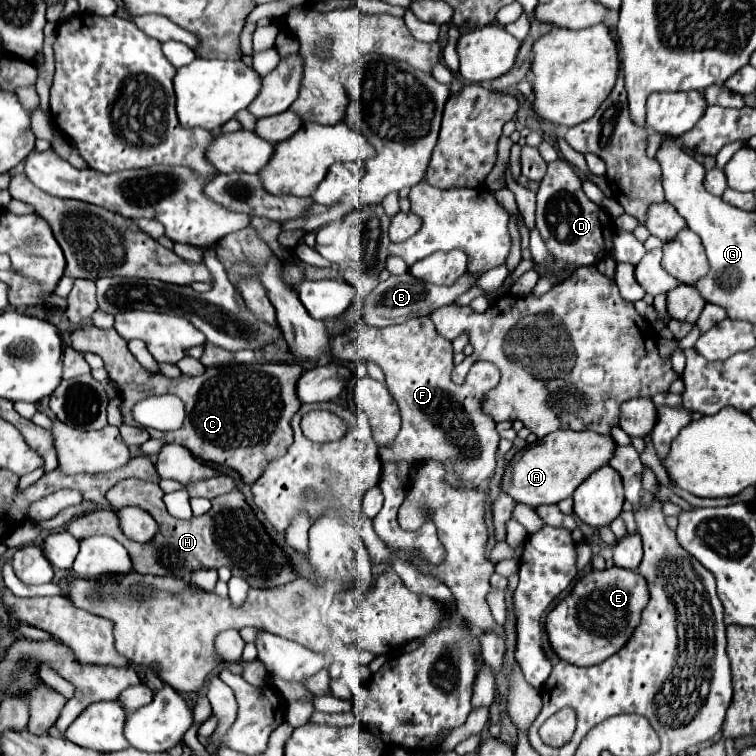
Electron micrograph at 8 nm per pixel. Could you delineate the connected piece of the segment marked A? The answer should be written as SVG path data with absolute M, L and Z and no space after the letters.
M568 429L554 431L552 435L546 435L544 439L524 449L520 457L512 461L510 489L506 489L506 493L514 501L524 503L532 509L540 505L554 505L570 497L572 491L576 491L576 487L592 471L596 471L596 467L606 465L614 449L616 449L616 443L612 441L612 437L606 437L606 435L602 437L602 435L596 435L594 431L580 431L580 433L568 431Z

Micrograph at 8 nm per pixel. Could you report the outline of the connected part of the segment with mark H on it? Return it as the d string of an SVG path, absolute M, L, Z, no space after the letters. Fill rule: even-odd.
M124 479L116 483L108 491L108 501L114 509L122 509L126 505L136 505L152 513L152 517L158 523L158 533L148 543L136 543L128 541L124 533L118 527L118 519L114 511L92 511L84 513L78 519L68 523L68 531L76 535L78 539L86 539L92 535L110 535L116 541L120 541L132 557L132 563L138 573L144 575L174 575L180 579L188 579L190 573L198 569L220 569L222 565L228 565L232 575L242 577L250 587L258 589L270 589L284 583L294 581L298 575L294 567L290 565L288 555L270 539L264 525L258 521L254 509L244 501L244 495L240 491L232 491L220 497L212 499L212 509L206 515L192 517L188 521L176 519L168 513L162 497L164 491L158 487L158 483L148 483L142 479Z

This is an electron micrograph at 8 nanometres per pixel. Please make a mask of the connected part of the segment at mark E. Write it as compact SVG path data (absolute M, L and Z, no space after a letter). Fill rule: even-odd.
M620 567L590 571L546 617L546 635L552 651L562 661L578 667L606 661L630 639L648 599L648 585L636 571L624 571Z

